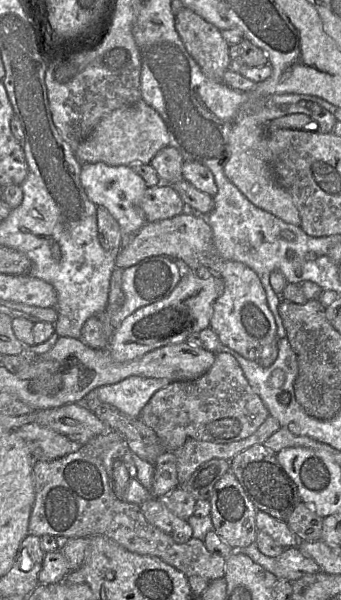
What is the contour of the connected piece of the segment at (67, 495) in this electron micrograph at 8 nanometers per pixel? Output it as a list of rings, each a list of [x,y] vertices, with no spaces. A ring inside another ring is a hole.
[[[107,431],[106,434],[88,440],[64,457],[34,463],[35,501],[28,533],[39,537],[106,536],[130,552],[160,558],[187,578],[200,576],[209,581],[223,578],[226,559],[208,551],[202,540],[192,537],[186,543],[176,543],[171,536],[147,521],[140,505],[128,503],[115,495],[111,478],[103,465],[103,457],[112,444],[121,440],[121,434]]]

